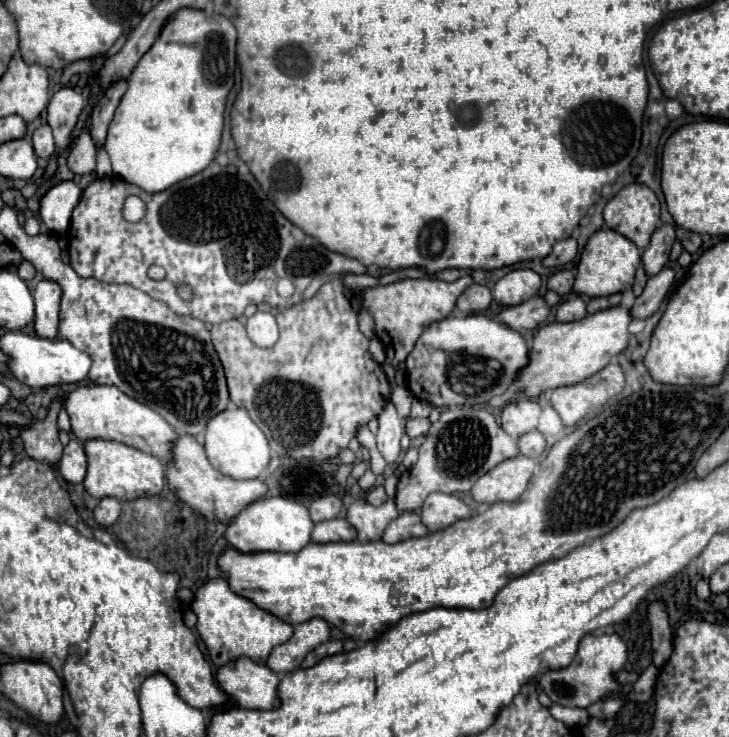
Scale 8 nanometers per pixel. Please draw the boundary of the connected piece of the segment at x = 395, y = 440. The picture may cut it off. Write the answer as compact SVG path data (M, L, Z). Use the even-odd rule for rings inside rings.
M392 404L386 406L386 410L378 416L378 450L382 452L384 460L388 464L394 464L400 456L400 438L404 434L404 420L398 416L396 408Z

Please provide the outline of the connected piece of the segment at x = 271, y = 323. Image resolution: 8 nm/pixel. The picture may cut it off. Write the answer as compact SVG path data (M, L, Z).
M256 312L252 318L248 318L246 330L248 338L260 348L270 348L278 340L278 324L272 312Z

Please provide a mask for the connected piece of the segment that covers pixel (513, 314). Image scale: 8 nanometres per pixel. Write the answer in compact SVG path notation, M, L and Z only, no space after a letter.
M532 296L524 304L504 308L498 318L512 330L520 332L520 330L536 330L548 318L548 314L550 306L546 304L546 300L542 296Z

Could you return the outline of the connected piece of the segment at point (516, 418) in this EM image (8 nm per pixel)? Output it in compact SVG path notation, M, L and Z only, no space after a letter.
M518 400L508 404L502 410L502 428L512 436L520 438L526 432L532 432L538 426L540 404L536 400Z

